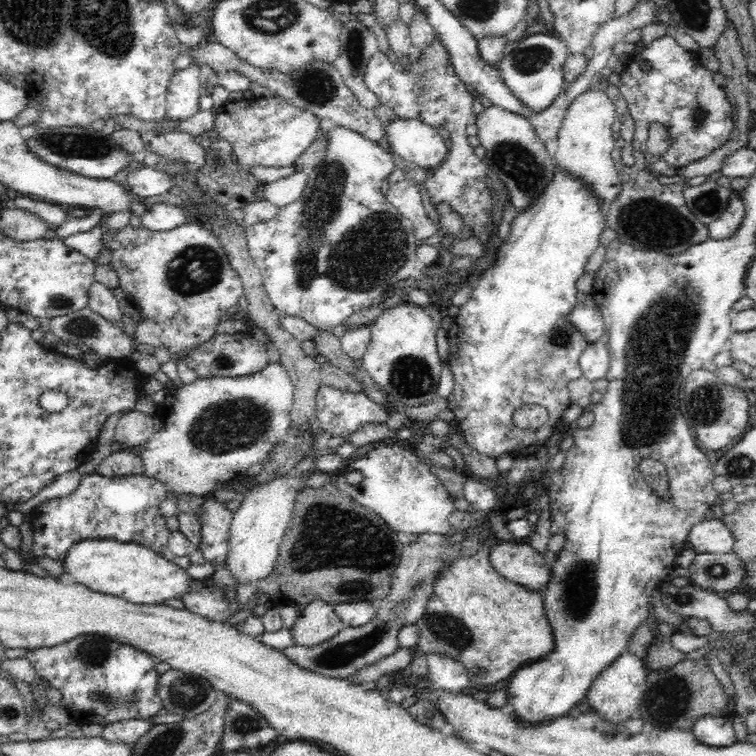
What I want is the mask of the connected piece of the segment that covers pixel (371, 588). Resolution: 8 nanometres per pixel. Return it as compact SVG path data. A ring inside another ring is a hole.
M325 483L319 488L305 488L301 493L302 496L298 496L293 506L294 514L280 543L274 571L256 584L257 590L268 594L275 607L294 605L298 610L313 600L326 600L335 605L384 598L391 589L392 573L398 568L398 560L403 557L407 544L385 520L372 509L358 504L351 496L343 494L335 483Z

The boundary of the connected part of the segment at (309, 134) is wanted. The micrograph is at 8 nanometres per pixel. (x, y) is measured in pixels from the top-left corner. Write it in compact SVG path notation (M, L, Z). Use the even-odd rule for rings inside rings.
M278 95L250 99L236 96L219 108L212 130L232 145L238 163L246 169L253 166L290 166L321 135L323 121L313 112L296 108Z

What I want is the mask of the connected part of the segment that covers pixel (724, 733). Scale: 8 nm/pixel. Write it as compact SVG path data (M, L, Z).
M702 716L693 724L690 731L702 744L711 747L729 747L737 741L729 716Z

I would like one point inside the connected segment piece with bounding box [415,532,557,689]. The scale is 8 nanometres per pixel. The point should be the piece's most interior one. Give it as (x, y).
(493, 626)

